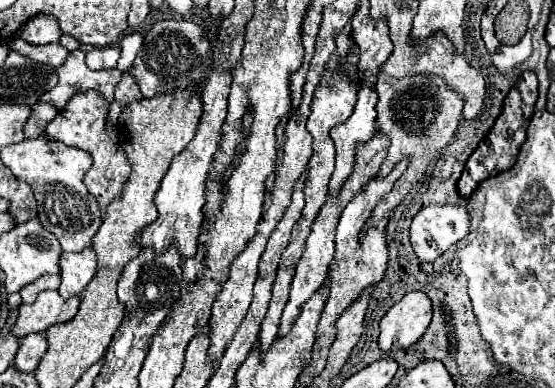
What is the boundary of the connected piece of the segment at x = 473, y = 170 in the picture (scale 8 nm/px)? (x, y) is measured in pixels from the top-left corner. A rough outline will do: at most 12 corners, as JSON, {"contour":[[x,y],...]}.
{"contour":[[523,72],[501,116],[469,156],[457,192],[469,198],[521,150],[537,102]]}

